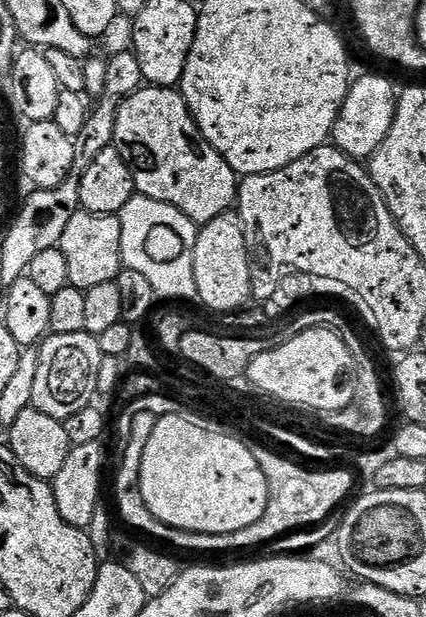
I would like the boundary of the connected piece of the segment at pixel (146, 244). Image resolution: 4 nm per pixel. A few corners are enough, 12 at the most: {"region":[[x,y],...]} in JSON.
{"region":[[138,194],[117,214],[121,254],[156,297],[192,300],[197,226]]}

